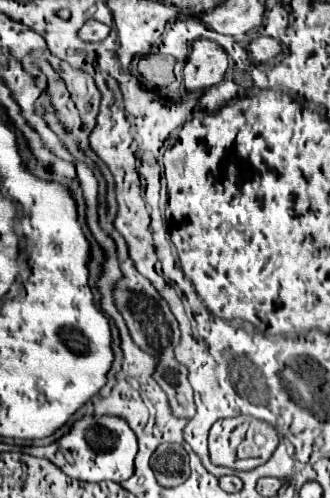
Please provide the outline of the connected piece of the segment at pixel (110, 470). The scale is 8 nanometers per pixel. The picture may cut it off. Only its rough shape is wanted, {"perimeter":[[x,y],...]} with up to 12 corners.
{"perimeter":[[84,416],[52,446],[24,452],[76,480],[124,482],[136,434]]}

